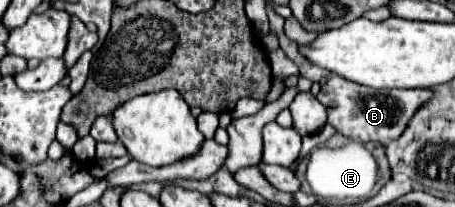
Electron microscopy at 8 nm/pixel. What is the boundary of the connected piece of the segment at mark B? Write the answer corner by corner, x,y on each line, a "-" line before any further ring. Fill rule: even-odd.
328,75
328,83
322,85
318,93
318,101
326,107
328,123
334,125
338,133
362,143
390,143
404,133
408,121
432,99
432,95
430,89
370,89
344,77

